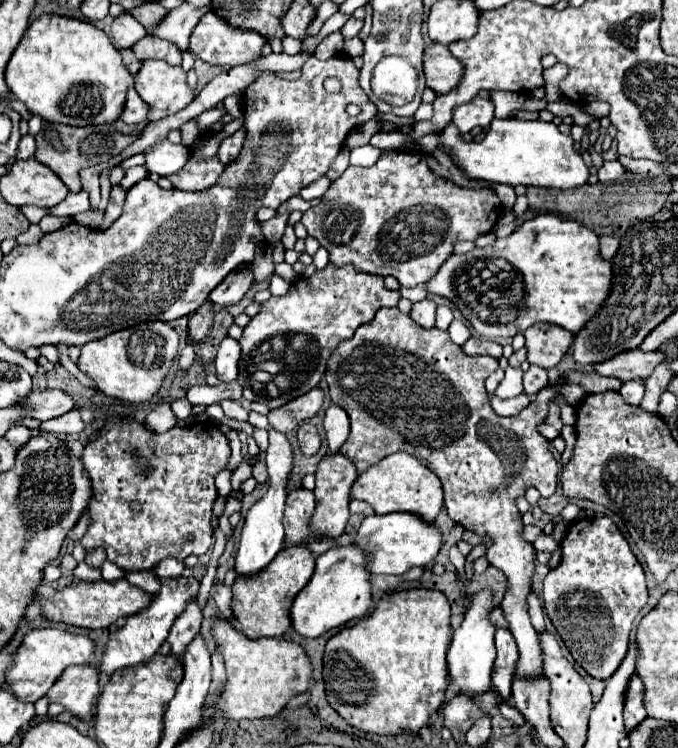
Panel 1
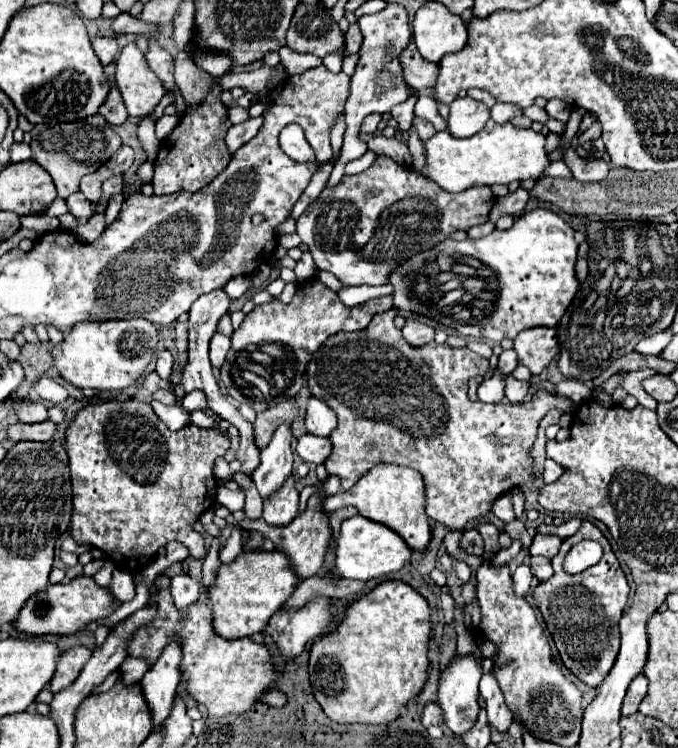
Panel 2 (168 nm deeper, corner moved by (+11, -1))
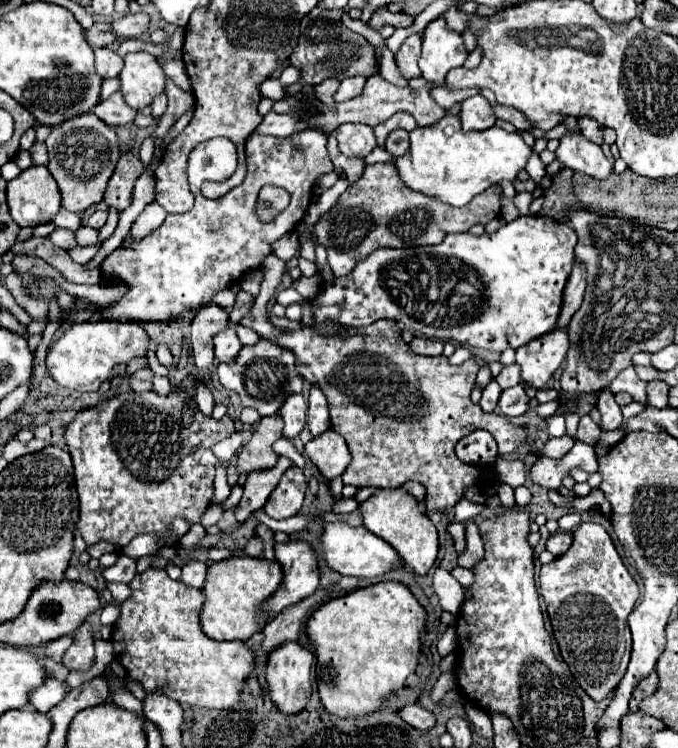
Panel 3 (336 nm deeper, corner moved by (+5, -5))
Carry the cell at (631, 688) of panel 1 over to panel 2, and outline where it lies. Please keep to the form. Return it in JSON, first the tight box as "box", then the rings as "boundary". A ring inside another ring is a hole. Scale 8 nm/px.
{"box":[622,675,648,715],"boundary":[[[638,675],[638,677],[630,683],[630,687],[628,687],[628,693],[626,693],[624,705],[622,705],[622,715],[632,715],[632,713],[636,713],[640,701],[642,701],[644,695],[646,695],[646,691],[648,691],[648,679],[646,679],[644,675]]]}

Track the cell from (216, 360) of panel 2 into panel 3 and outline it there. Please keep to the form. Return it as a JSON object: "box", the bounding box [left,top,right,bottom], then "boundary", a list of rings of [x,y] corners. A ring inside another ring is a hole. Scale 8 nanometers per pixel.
{"box":[214,327,242,363],"boundary":[[[228,327],[226,331],[222,331],[222,333],[216,335],[214,347],[216,347],[216,359],[218,359],[220,363],[230,363],[230,361],[238,355],[242,343],[240,343],[236,331]]]}

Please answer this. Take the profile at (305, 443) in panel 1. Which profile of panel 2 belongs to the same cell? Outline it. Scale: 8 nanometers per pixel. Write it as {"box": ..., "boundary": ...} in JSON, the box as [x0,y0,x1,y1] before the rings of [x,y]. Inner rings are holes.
{"box":[296,433,332,465],"boundary":[[[310,433],[302,435],[298,439],[298,447],[296,447],[298,455],[306,461],[306,463],[314,463],[320,465],[324,463],[324,459],[328,459],[328,455],[332,453],[332,443],[328,437],[314,437]]]}

